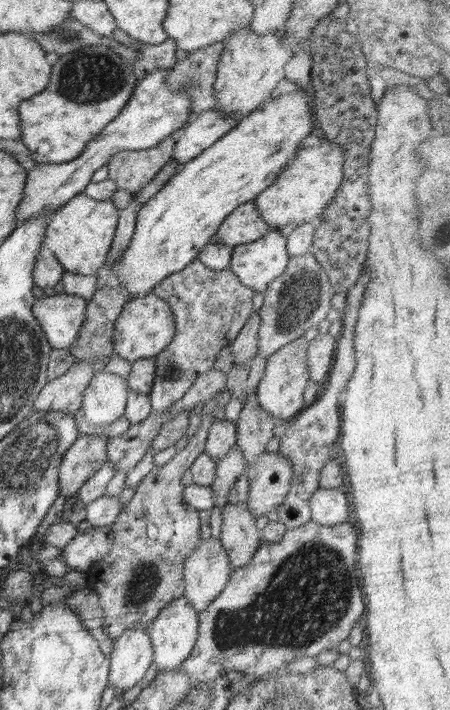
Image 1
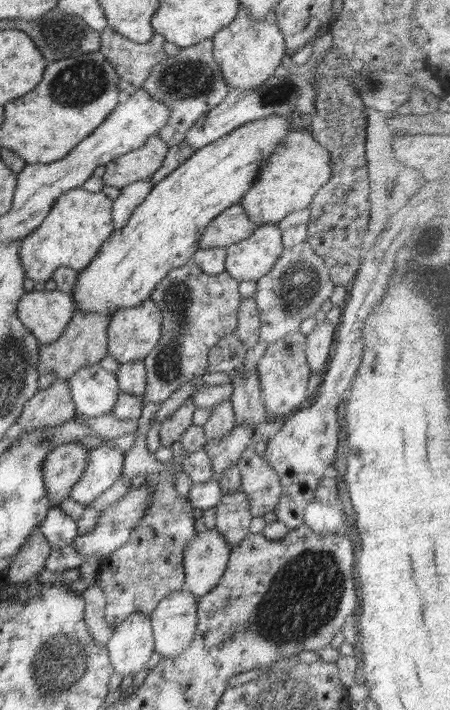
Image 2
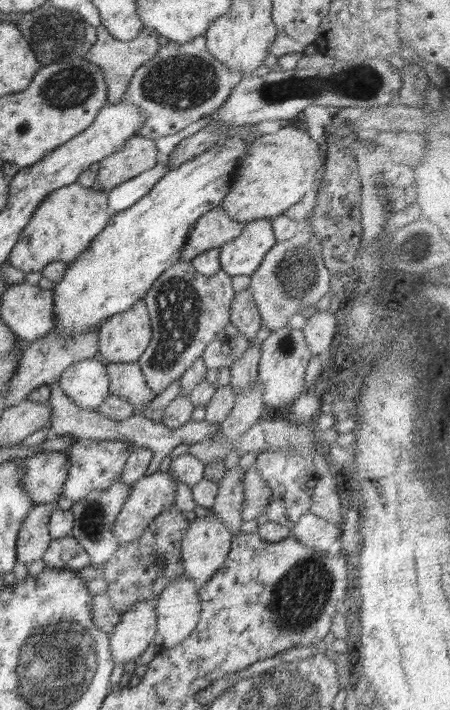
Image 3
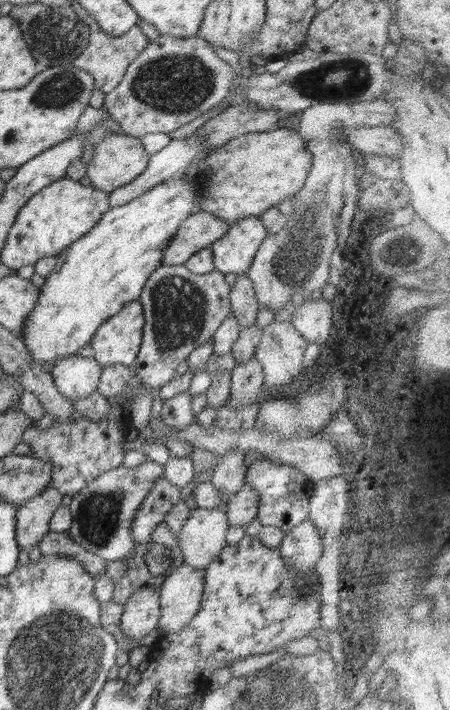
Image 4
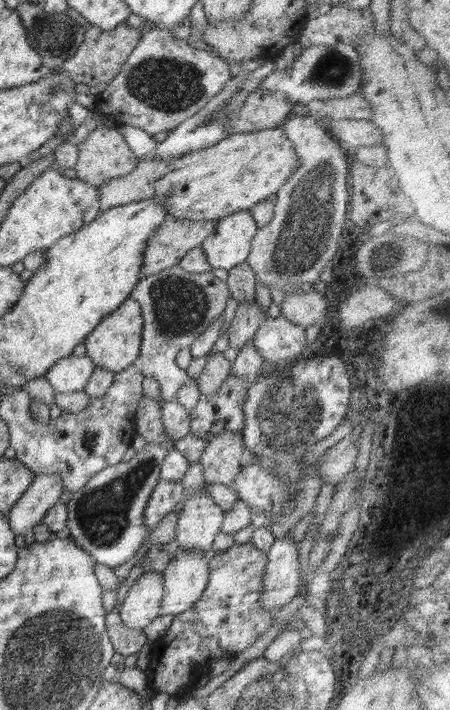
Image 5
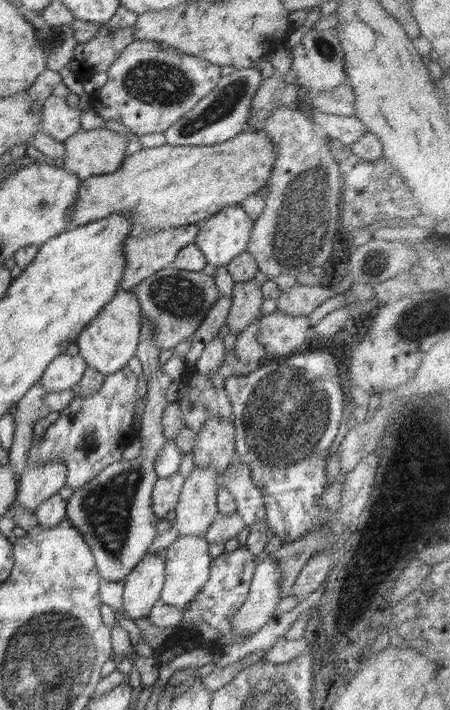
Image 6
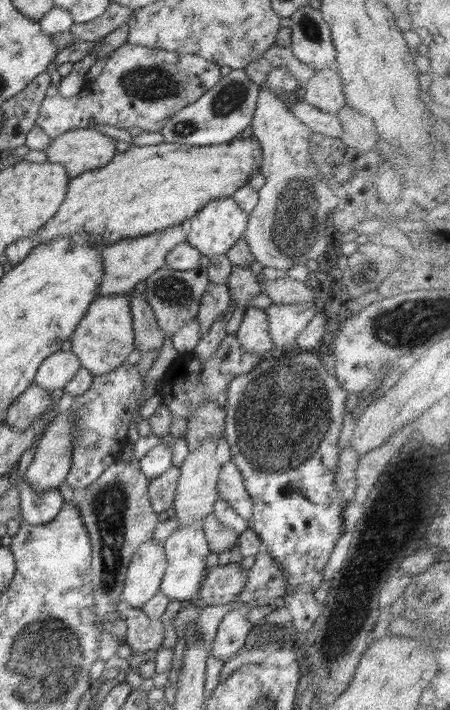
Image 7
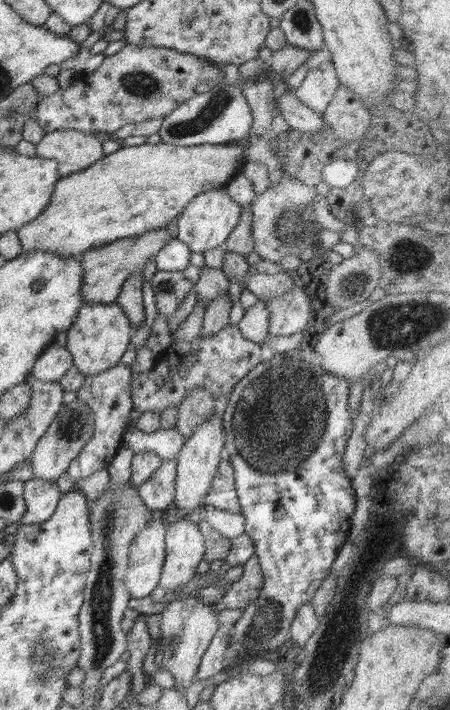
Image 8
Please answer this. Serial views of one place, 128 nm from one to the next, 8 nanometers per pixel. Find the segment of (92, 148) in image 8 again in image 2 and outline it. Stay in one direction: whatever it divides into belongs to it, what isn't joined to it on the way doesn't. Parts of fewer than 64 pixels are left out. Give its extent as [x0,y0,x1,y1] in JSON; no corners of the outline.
[103,134,169,188]

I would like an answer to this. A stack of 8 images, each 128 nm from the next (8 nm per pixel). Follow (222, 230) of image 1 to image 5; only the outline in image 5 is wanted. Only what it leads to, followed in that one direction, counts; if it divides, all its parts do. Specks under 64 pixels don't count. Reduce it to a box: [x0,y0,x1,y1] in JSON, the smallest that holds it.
[140,216,216,278]

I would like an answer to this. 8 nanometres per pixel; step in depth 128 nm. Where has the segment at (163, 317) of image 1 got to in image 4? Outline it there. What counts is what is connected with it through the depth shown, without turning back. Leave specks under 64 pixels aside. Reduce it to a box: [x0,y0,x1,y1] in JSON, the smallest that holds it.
[90,300,144,366]

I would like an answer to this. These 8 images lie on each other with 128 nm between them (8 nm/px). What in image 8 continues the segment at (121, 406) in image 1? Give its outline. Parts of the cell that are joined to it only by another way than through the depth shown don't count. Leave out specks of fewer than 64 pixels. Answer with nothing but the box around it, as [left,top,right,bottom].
[31,344,73,381]

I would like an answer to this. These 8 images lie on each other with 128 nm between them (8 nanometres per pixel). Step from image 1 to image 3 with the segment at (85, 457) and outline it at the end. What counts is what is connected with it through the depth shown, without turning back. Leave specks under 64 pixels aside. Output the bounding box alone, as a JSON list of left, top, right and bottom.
[24,452,70,504]

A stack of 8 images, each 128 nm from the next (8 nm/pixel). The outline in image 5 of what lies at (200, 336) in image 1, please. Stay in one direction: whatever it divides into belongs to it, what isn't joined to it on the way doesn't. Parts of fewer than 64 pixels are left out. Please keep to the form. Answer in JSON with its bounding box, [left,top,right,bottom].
[130,264,230,401]

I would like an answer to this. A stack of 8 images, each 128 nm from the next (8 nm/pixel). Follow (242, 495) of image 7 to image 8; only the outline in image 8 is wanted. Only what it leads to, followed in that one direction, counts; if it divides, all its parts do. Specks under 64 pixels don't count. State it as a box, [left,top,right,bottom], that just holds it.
[205,456,241,514]

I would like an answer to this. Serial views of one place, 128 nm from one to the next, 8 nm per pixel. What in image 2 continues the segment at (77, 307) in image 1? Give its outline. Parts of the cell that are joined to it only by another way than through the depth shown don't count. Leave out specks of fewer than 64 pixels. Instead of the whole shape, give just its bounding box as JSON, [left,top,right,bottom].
[16,289,76,345]

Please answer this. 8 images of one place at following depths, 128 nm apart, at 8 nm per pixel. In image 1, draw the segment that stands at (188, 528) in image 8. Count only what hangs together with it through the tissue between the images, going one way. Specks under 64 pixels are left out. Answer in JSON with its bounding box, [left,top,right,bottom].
[148,596,199,671]

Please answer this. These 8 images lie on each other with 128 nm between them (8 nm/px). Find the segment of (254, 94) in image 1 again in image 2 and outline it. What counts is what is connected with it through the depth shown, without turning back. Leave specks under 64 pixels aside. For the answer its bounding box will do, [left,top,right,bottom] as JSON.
[213,5,285,92]

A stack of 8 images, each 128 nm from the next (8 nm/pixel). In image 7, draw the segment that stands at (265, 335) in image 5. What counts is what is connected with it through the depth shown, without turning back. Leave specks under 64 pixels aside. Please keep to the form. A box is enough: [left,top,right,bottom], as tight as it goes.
[266,302,319,352]

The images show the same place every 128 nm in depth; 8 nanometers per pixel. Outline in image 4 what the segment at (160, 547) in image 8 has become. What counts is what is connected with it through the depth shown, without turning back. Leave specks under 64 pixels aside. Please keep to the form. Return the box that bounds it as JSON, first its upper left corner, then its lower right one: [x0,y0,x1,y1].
[121,587,160,641]

